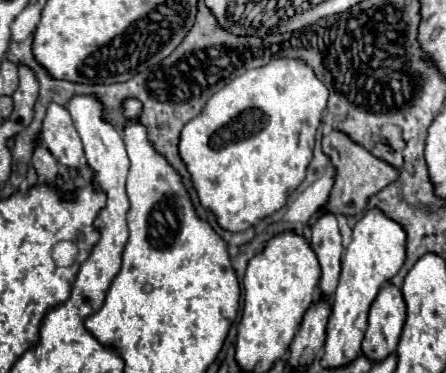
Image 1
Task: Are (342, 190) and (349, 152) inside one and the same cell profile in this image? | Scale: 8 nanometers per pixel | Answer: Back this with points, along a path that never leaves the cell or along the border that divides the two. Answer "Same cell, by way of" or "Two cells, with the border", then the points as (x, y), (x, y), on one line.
Same cell, by way of (347, 173)

